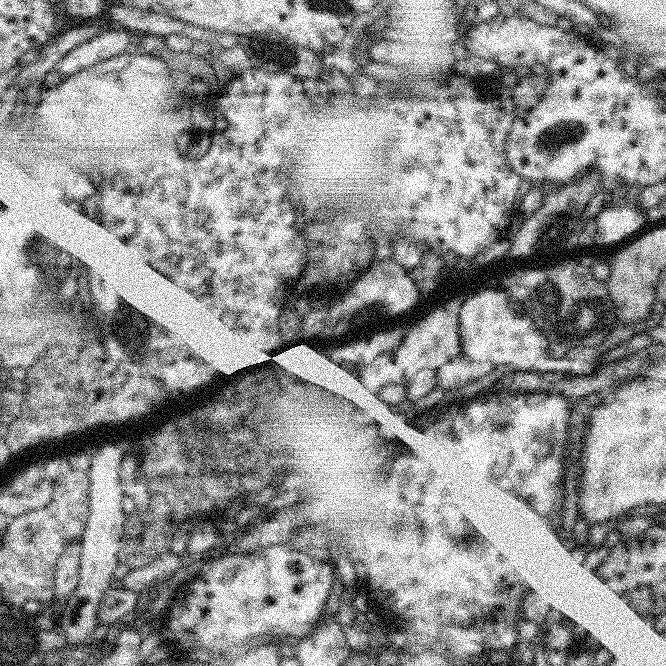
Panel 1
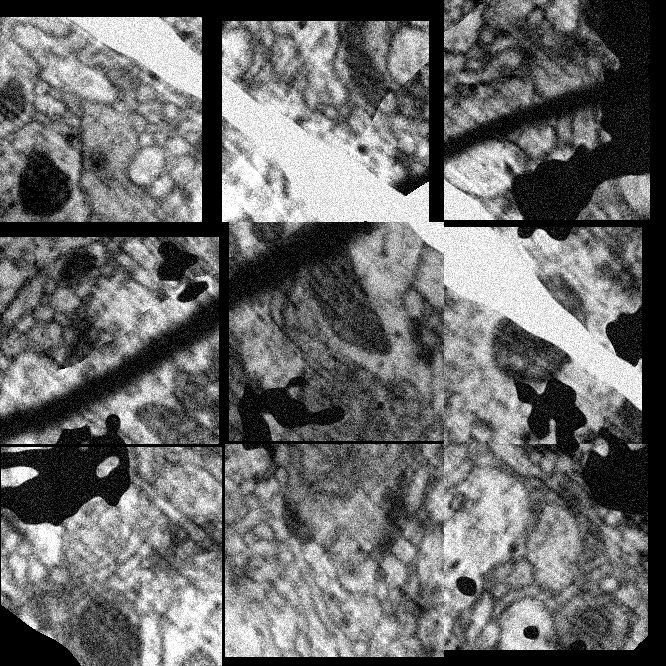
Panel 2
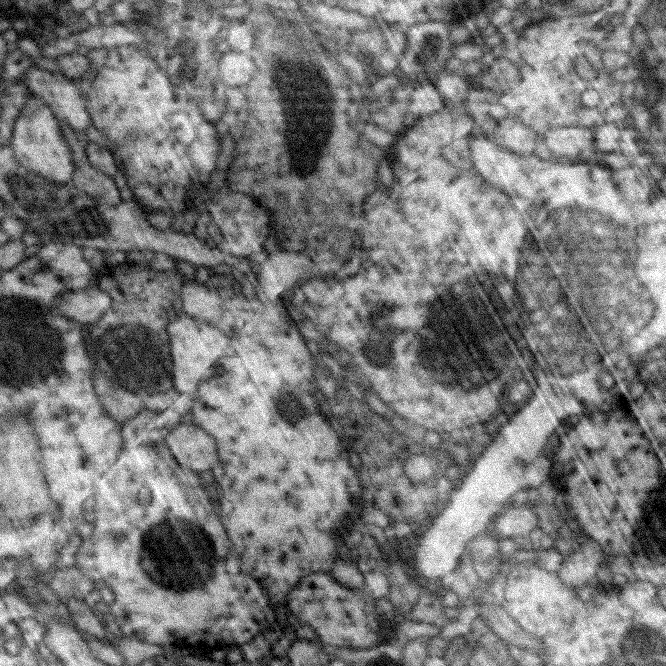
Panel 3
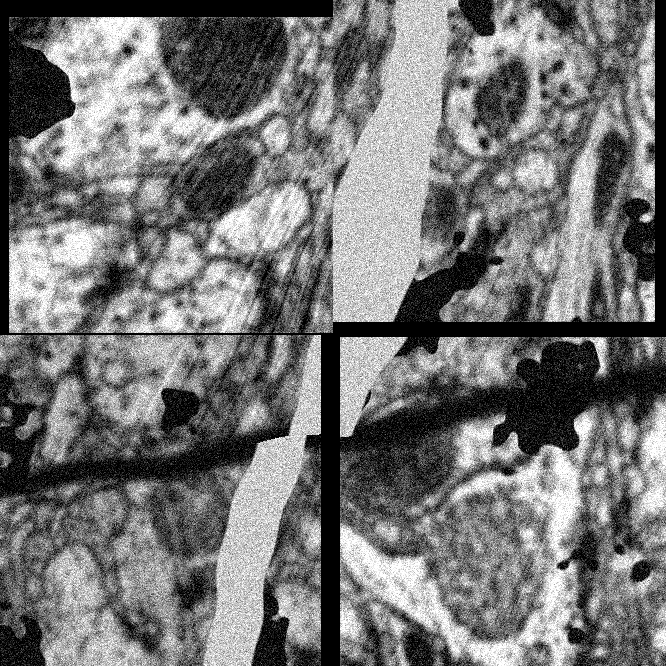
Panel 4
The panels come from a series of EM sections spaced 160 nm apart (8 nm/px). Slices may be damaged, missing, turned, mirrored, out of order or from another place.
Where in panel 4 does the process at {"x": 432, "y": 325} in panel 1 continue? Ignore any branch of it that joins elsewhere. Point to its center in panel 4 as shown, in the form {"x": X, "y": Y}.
{"x": 181, "y": 259}

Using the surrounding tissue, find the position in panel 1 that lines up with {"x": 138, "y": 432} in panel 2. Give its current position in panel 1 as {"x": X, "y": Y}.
{"x": 101, "y": 297}

